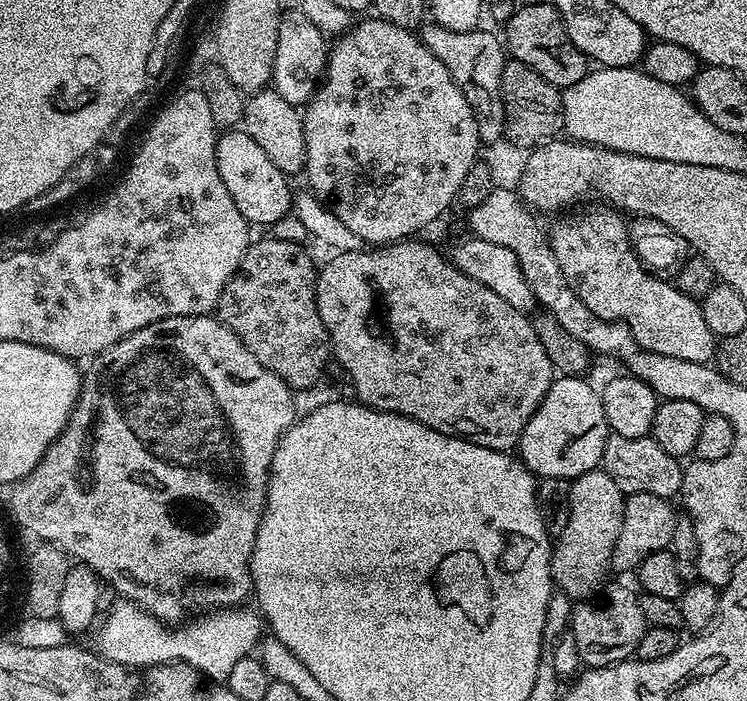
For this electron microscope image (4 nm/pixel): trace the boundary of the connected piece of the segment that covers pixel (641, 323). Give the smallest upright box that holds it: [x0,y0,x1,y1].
[550,206,718,364]

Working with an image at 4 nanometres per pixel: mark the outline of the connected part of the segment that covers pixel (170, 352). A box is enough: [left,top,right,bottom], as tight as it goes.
[11,315,298,626]

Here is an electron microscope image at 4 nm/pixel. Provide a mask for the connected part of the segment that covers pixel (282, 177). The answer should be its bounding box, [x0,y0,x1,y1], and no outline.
[216,130,294,225]

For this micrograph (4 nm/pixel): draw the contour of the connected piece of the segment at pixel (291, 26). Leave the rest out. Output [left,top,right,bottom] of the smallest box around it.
[271,10,329,106]

